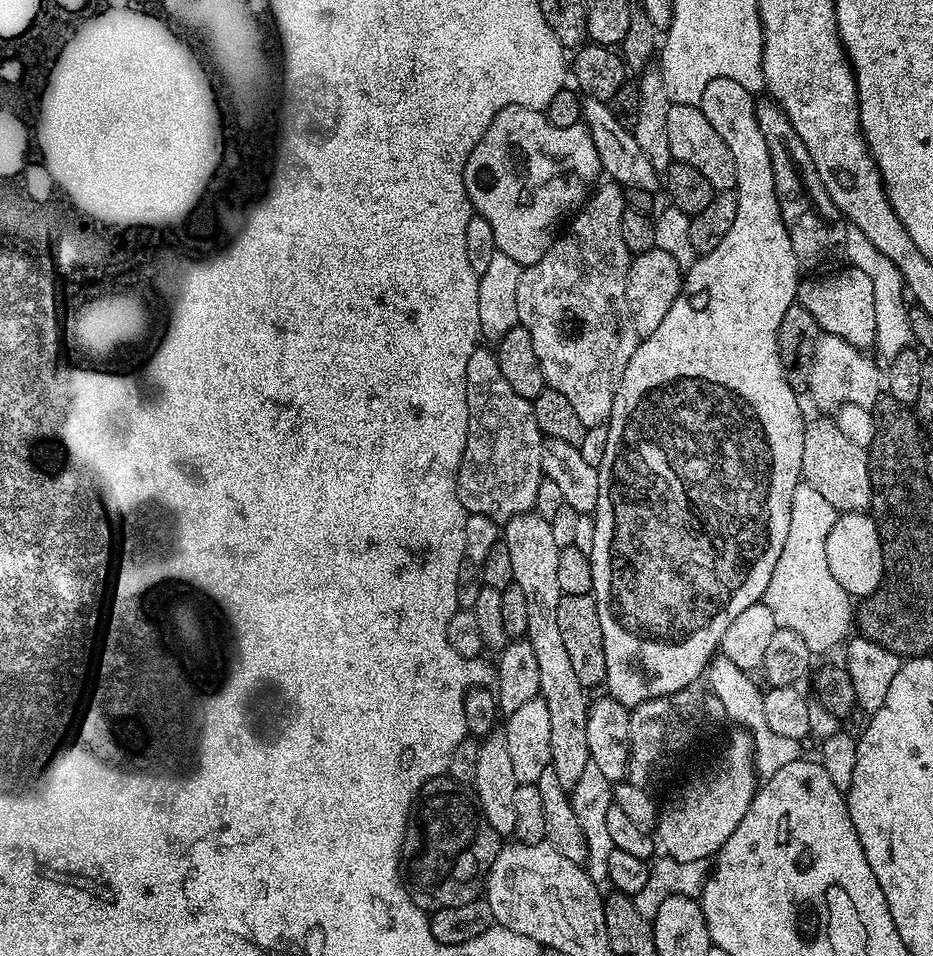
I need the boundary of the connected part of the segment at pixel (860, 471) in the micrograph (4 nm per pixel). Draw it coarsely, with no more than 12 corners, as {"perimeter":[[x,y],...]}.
{"perimeter":[[835,419],[804,425],[803,483],[837,513],[872,506],[868,453]]}

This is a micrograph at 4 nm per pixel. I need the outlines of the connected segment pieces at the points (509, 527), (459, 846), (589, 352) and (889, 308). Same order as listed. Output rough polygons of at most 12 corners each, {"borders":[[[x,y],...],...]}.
{"borders":[[[508,520],[512,583],[526,597],[550,758],[571,790],[590,761],[589,697],[558,630],[550,520]],[[422,786],[402,868],[429,913],[485,891],[502,847],[467,787]],[[624,188],[521,271],[519,327],[585,429],[638,343]],[[849,225],[843,255],[874,289],[874,352],[893,360],[913,343],[901,272]]]}

